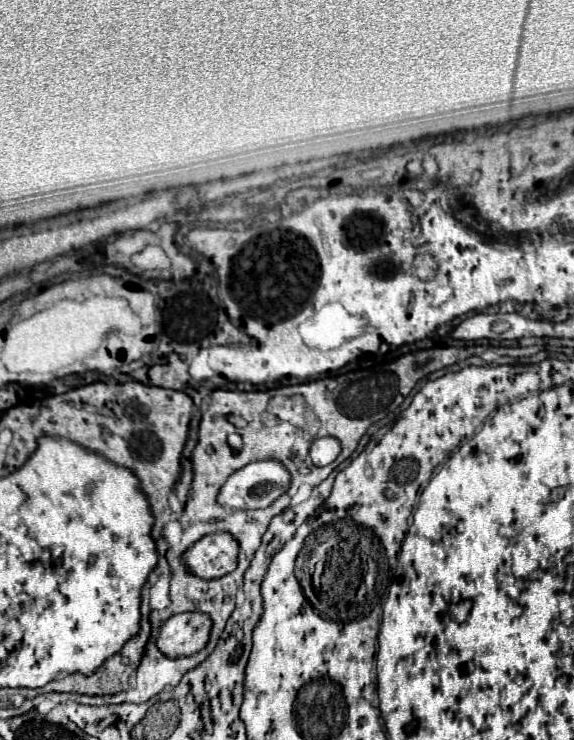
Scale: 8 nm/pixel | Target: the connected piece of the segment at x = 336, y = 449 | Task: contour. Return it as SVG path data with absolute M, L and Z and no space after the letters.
M334 437L316 439L310 447L310 461L316 467L322 467L322 465L332 463L340 455L340 451L342 451L342 445L338 439L334 439Z

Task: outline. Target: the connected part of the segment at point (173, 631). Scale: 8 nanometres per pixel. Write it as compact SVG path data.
M202 611L172 615L166 623L162 623L156 645L170 659L182 655L188 657L206 647L210 631L212 631L212 619Z

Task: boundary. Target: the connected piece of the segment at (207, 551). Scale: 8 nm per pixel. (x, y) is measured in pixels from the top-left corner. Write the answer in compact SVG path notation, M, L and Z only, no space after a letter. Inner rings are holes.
M224 531L202 537L184 553L184 561L194 575L202 579L218 579L236 569L238 553L238 541Z

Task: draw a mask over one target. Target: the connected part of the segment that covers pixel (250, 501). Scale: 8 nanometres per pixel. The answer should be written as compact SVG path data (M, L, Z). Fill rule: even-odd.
M264 459L248 463L246 467L230 475L230 479L220 489L218 503L232 509L264 509L272 505L288 489L290 489L290 471L276 459Z

